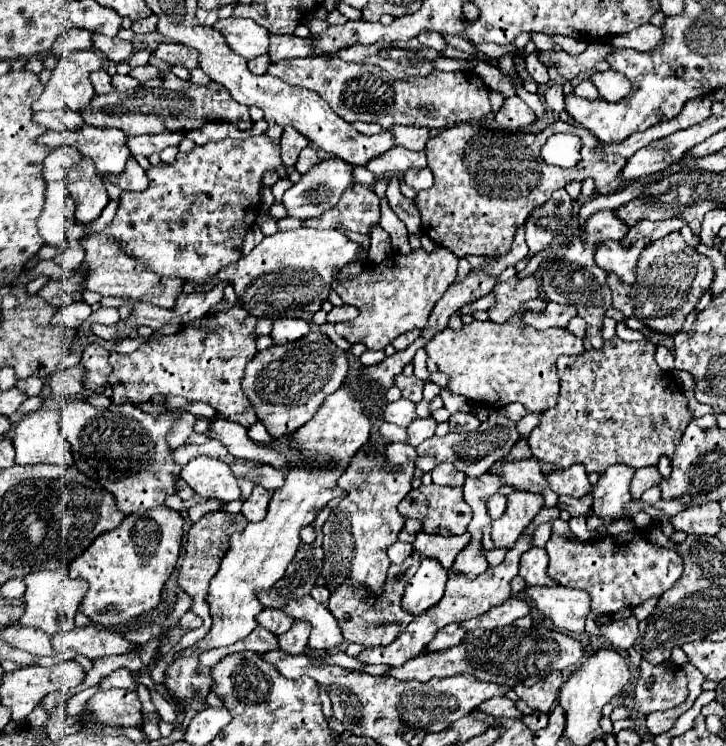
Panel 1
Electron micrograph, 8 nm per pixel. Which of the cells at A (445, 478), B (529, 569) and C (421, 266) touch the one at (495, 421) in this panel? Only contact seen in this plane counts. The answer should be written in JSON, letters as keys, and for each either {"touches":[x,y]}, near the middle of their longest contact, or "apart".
{"A":{"touches":[453,465]},"B":"apart","C":"apart"}

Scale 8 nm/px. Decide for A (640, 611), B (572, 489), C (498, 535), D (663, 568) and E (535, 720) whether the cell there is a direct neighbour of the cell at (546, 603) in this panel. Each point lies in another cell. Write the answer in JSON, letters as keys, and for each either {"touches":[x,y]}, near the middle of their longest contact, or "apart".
{"A":"apart","B":"apart","C":"apart","D":{"touches":[578,589]},"E":"apart"}

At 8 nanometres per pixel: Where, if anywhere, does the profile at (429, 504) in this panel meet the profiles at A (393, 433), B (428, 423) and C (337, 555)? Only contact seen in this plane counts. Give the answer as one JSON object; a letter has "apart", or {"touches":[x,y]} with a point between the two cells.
{"A":"apart","B":"apart","C":{"touches":[399,503]}}

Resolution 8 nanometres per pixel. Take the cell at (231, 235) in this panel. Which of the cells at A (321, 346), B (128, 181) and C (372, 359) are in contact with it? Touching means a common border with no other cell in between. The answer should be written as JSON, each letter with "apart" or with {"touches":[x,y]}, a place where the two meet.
{"A":"apart","B":{"touches":[141,190]},"C":"apart"}

